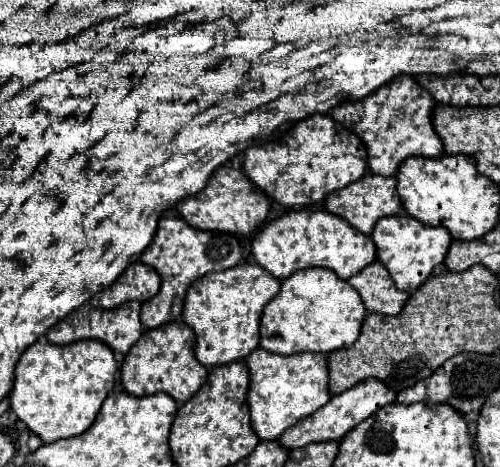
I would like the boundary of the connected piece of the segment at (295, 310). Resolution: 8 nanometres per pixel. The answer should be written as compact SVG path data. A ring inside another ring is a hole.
M305 268L281 282L281 292L265 306L261 318L261 348L273 354L323 352L351 346L359 338L359 328L367 308L355 288L329 268Z

